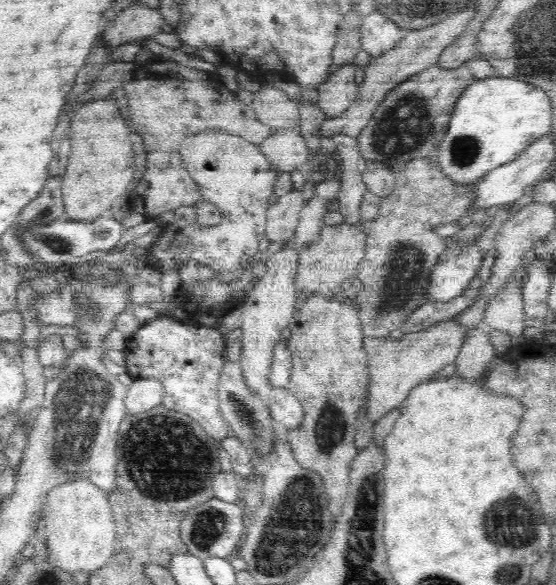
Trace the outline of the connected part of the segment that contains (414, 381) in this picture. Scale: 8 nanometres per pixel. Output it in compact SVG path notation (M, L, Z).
M452 317L425 331L407 333L400 339L365 337L363 344L370 372L365 418L376 423L391 409L399 408L400 403L407 400L408 394L417 384L435 377L447 364L452 364L468 332L467 327L463 327Z

